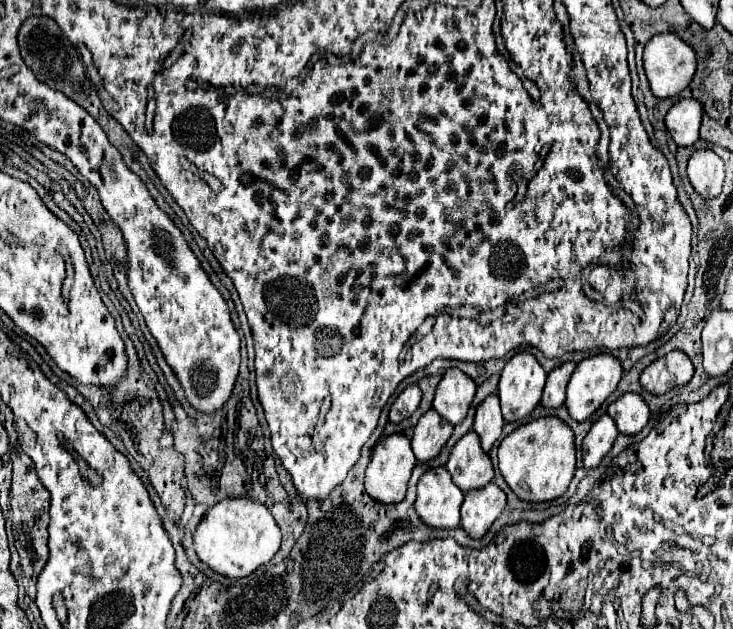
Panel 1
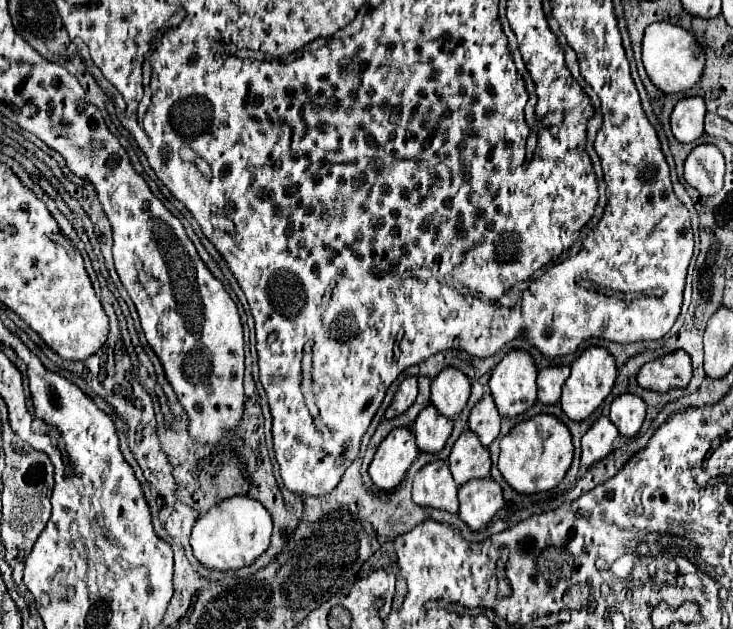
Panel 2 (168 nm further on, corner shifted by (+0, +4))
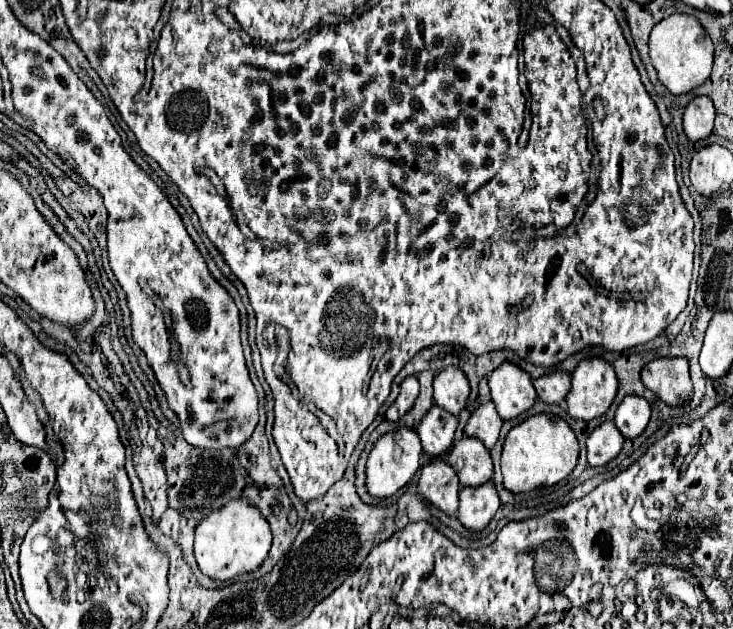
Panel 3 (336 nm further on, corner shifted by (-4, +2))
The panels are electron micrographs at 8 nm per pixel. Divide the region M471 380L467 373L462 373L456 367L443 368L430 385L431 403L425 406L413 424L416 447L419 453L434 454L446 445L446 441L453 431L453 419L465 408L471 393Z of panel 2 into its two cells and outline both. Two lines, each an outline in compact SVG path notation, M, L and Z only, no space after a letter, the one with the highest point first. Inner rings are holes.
M456 367L443 368L430 385L432 405L446 418L454 419L470 397L470 381L467 373Z
M430 403L418 413L412 431L419 453L434 454L446 445L453 431L453 419L446 418Z

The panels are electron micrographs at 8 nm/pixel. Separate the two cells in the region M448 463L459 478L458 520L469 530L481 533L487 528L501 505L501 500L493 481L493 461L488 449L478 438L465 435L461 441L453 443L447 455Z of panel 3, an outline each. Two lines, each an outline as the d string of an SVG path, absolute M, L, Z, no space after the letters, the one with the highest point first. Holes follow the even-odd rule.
M465 435L461 441L453 443L446 461L450 463L450 466L456 472L461 488L481 486L490 479L493 479L492 457L484 443L478 440L478 438Z
M493 479L481 486L461 488L458 520L469 530L481 533L501 507Z

